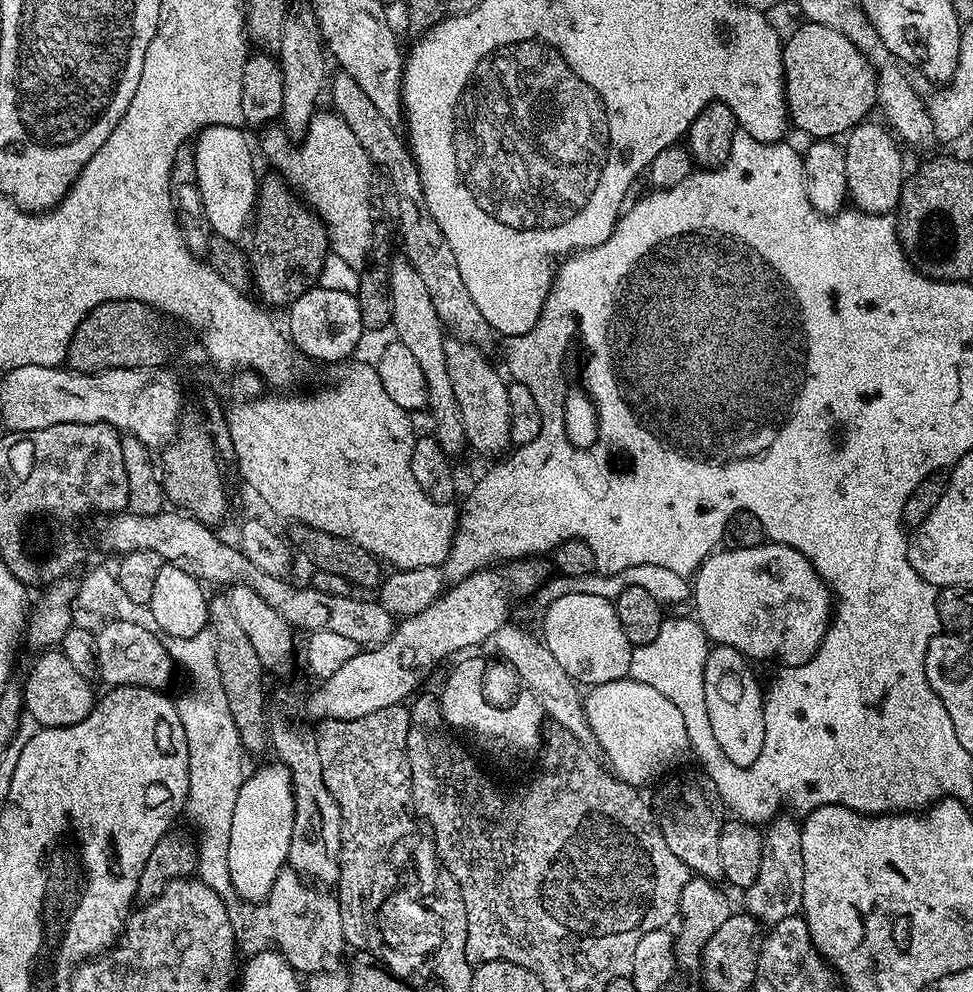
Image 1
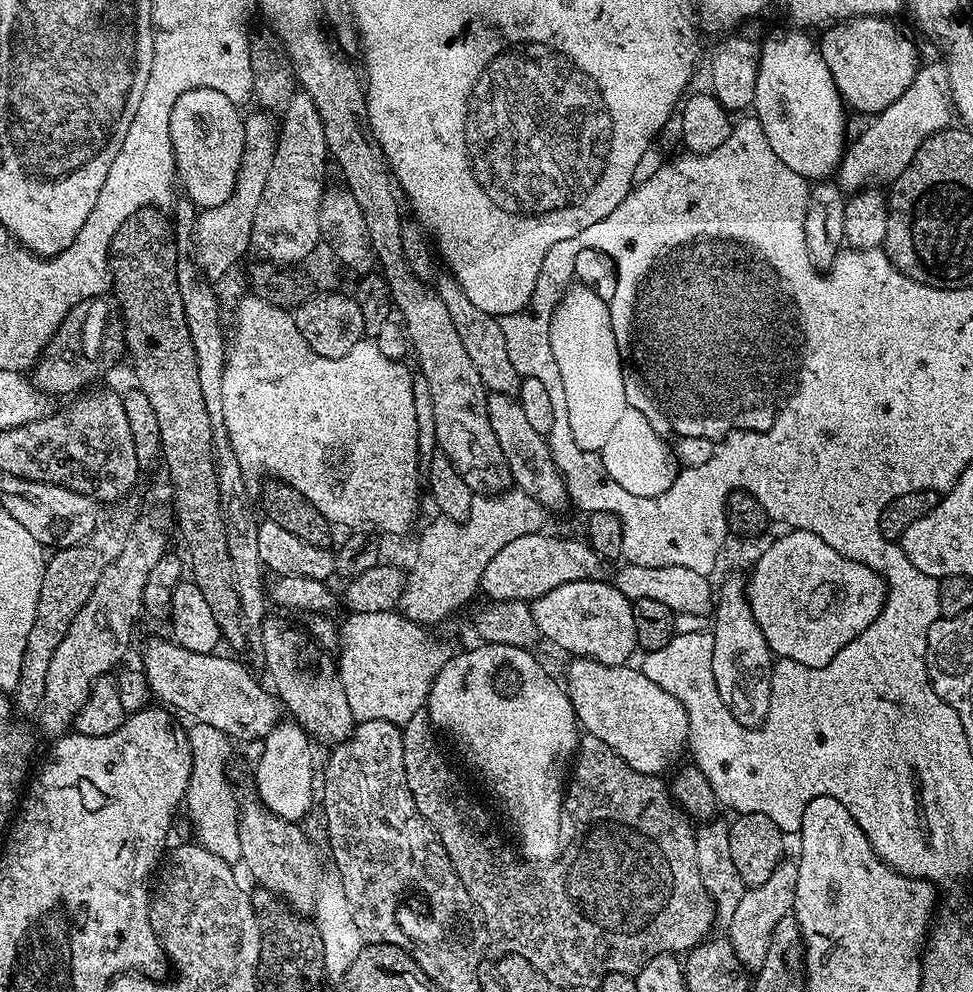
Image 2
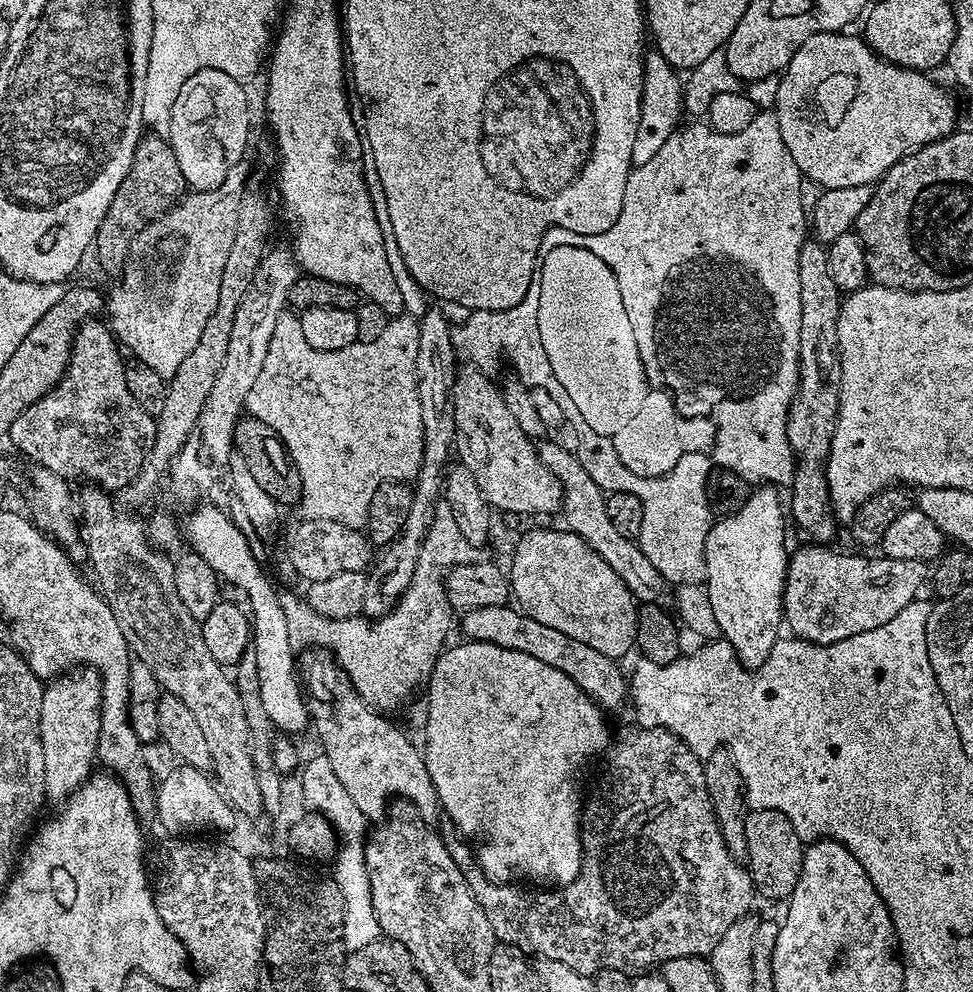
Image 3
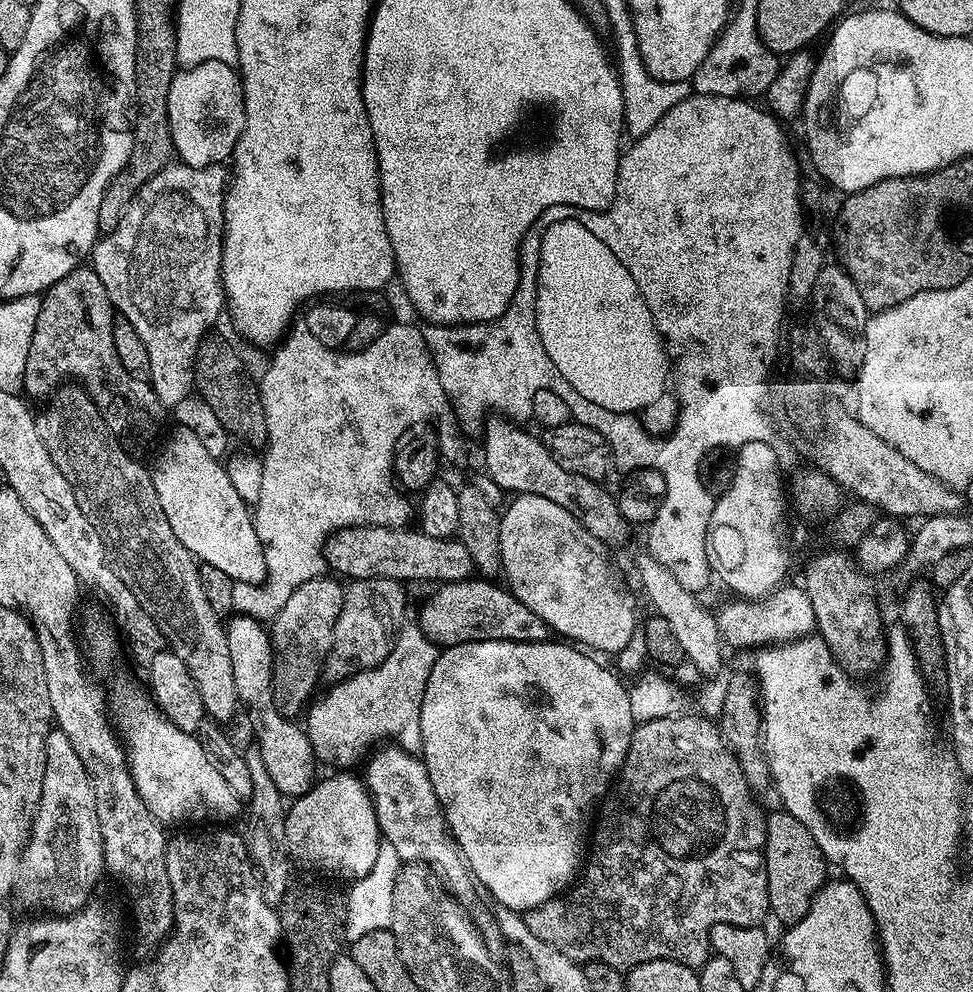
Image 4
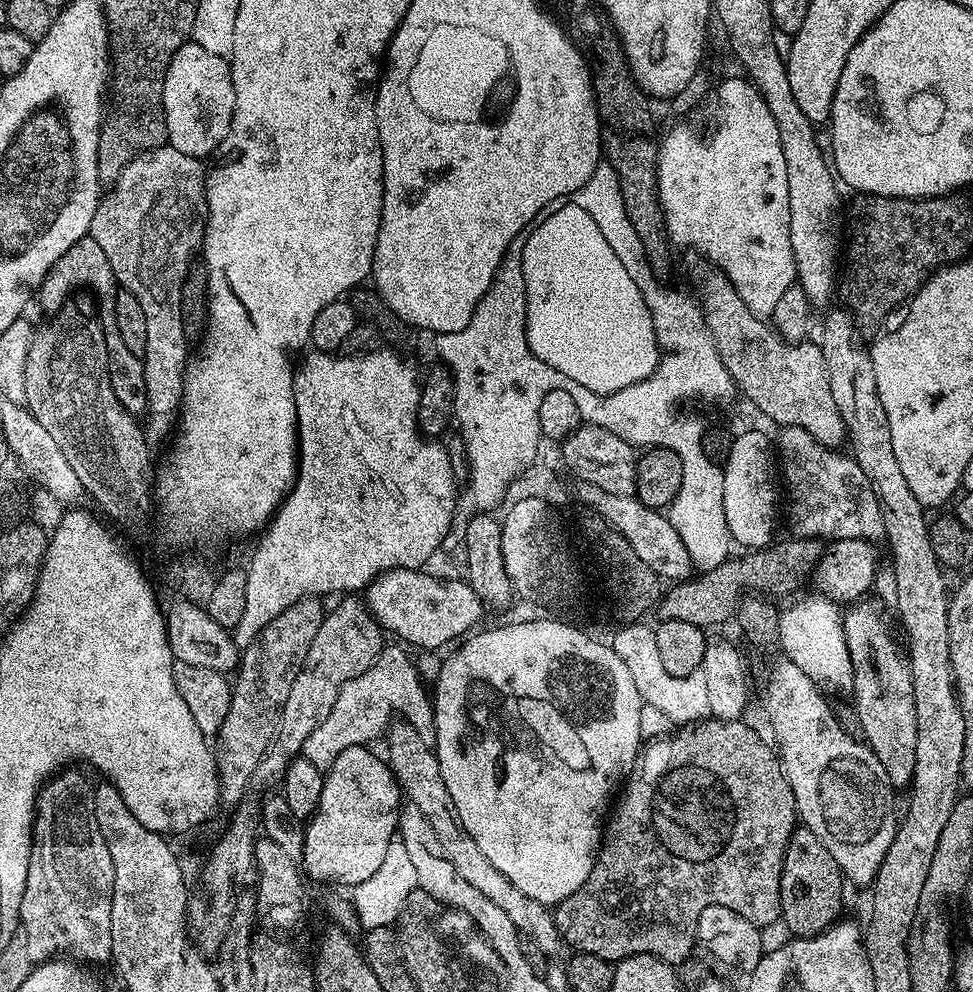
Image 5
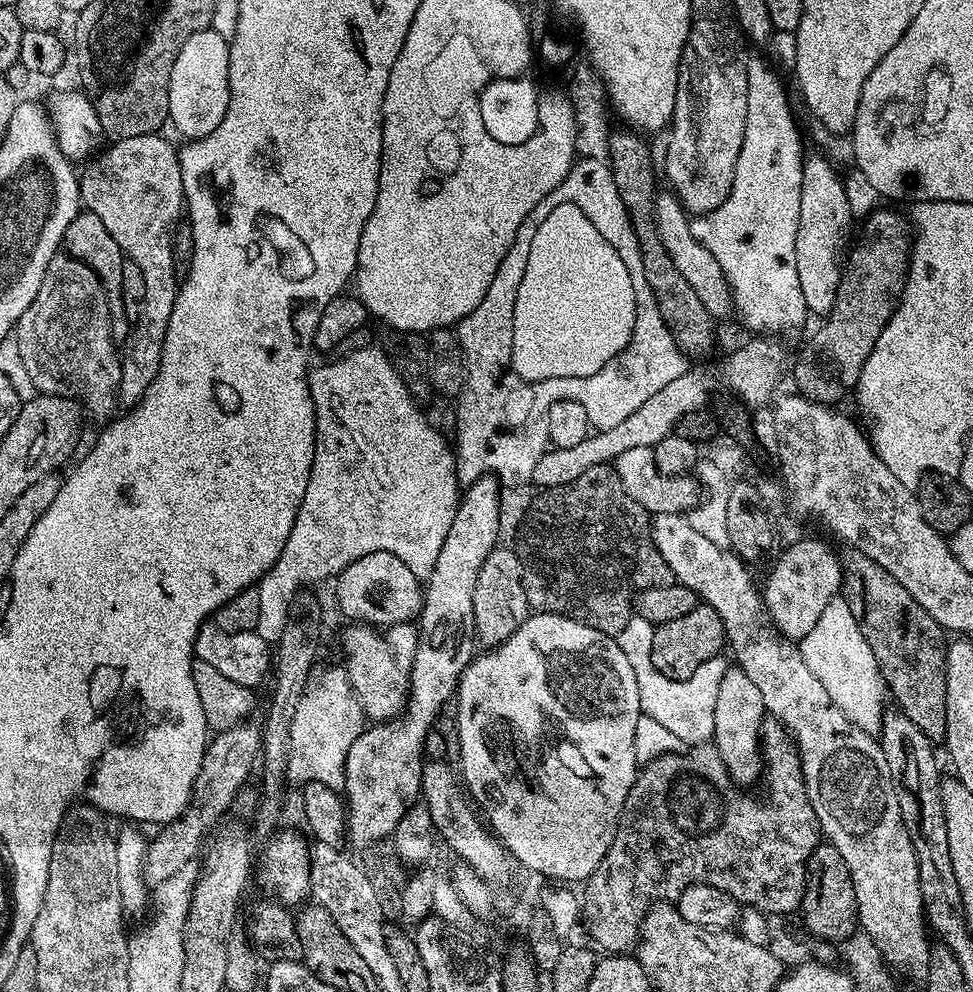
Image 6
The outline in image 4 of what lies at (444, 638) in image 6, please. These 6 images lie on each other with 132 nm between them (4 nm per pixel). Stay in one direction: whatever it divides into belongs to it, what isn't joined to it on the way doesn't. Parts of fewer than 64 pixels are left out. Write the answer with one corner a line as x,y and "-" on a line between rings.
340,770
332,774
336,776
317,779
311,790
291,801
284,821
293,861
301,860
308,868
355,882
374,870
382,837
374,814
372,793
359,775
351,776
350,773

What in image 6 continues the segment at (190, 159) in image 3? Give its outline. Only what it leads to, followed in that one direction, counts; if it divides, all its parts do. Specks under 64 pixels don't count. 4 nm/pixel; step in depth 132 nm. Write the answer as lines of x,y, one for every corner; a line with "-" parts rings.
211,26
198,30
198,34
190,34
190,38
186,38
186,42
182,46
182,50
178,50
178,58
174,58
174,70
170,70
170,106
168,107
168,119
171,127
176,127
178,131
184,135
185,141
201,140
206,134
210,134
210,130
218,130
218,122
222,122
222,118
226,118
226,110
230,102
230,86
228,85
228,46
229,41
222,38
222,34
215,32

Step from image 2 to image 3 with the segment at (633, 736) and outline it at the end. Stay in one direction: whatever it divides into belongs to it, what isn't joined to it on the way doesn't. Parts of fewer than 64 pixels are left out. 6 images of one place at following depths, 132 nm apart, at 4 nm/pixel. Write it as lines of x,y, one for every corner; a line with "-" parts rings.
500,605
498,607
479,607
478,610
467,612
462,616
462,628
471,641
485,641
487,644
502,646
504,649
518,650
528,653
532,658
545,662
548,666
562,670
592,700
607,711
620,707
628,698
628,680
624,676
613,657
591,649
589,645
558,630
545,626
542,622
532,619
520,612
517,607

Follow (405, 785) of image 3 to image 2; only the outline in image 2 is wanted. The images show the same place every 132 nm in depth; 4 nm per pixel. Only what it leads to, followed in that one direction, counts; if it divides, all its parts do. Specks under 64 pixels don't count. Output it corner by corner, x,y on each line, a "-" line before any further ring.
272,618
265,619
262,630
263,667
268,668
268,676
273,684
271,687
286,709
287,715
289,712
292,715
289,717
303,726
317,741
325,740
328,746
335,746
352,734
354,721
350,705
346,700
346,690
340,681
340,673
333,657
331,660
311,640
313,637
305,632
299,632
296,628
283,628

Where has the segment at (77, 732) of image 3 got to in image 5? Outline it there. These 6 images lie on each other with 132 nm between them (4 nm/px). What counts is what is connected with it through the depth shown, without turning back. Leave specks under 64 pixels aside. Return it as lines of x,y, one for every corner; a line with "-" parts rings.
64,770
53,775
40,790
32,822
32,849
26,870
26,888
22,894
20,925
34,962
53,959
55,948
69,948
71,955
81,962
108,964
112,959
110,910
114,886
114,862
110,862
108,844
98,830
94,810
94,784
76,770

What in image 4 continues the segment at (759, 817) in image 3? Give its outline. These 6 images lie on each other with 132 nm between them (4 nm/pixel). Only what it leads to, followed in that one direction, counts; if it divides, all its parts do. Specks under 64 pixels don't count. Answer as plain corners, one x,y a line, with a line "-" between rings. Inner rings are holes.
777,810
769,811
764,822
764,869
768,887
768,907
771,915
777,916
784,926
797,924
810,910
821,888
826,883
830,865
824,859
814,834
794,814
-
825,875
825,876
824,876

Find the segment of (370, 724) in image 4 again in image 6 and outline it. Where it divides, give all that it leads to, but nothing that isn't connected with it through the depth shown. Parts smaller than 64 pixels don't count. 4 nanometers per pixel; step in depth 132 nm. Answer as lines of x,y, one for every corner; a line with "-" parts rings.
343,666
328,668
305,688
294,710
294,722
290,726
290,756
286,773
289,781
297,780
300,786
310,782
322,782
322,786
337,790
344,787
344,763
354,738
366,727
362,706
354,699
348,670

